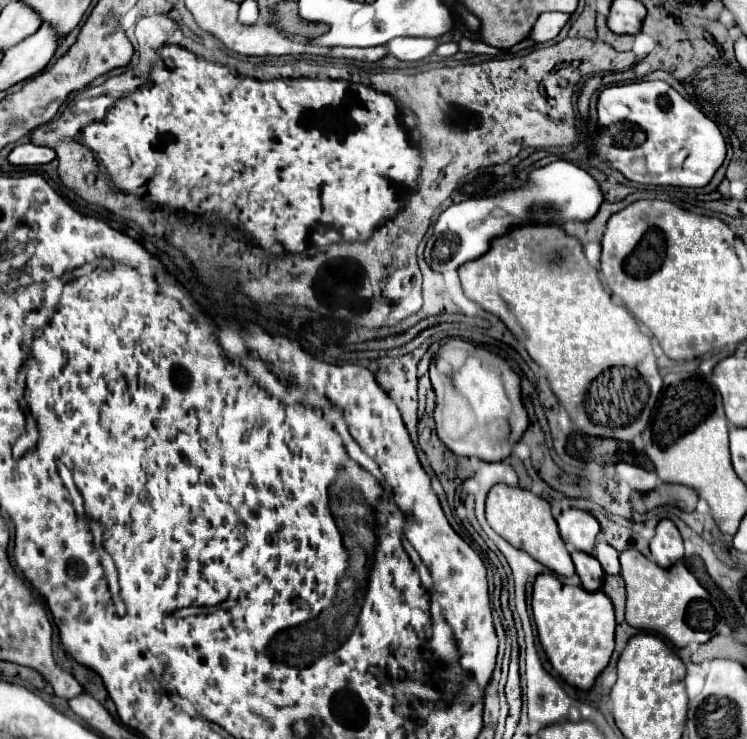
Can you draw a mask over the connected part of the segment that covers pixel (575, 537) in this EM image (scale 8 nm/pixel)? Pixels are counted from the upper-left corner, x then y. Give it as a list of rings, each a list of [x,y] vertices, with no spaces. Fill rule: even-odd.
[[[581,509],[563,511],[557,519],[561,537],[569,551],[583,551],[591,553],[595,547],[595,537],[599,533],[597,519]]]

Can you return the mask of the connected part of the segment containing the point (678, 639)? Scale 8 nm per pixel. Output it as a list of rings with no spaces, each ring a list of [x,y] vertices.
[[[627,549],[621,553],[621,577],[627,587],[625,621],[631,627],[653,629],[667,637],[675,647],[685,647],[693,641],[705,643],[713,635],[721,633],[717,627],[717,613],[709,603],[709,593],[683,563],[663,569],[639,551]]]

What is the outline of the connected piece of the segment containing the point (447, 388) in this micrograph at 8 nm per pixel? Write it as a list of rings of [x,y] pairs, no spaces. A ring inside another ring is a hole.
[[[477,351],[469,353],[459,367],[447,367],[447,371],[439,369],[439,359],[431,361],[431,383],[437,393],[437,407],[435,407],[435,423],[437,423],[437,435],[439,439],[457,455],[463,457],[479,457],[483,461],[503,461],[509,457],[511,447],[521,439],[525,433],[529,419],[527,411],[521,403],[521,391],[519,391],[519,377],[511,371],[511,367],[497,355],[489,351]]]

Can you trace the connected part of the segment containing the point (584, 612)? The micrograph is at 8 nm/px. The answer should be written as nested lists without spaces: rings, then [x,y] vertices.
[[[547,573],[547,575],[537,575],[535,579],[531,609],[533,609],[533,619],[537,625],[541,647],[549,663],[553,665],[553,669],[559,673],[559,677],[577,689],[585,689],[585,691],[591,689],[597,675],[607,667],[609,657],[613,653],[613,645],[615,645],[613,641],[615,639],[615,613],[613,613],[613,605],[609,605],[609,597],[605,597],[601,589],[589,593],[583,587],[563,585],[557,579],[557,575]]]

